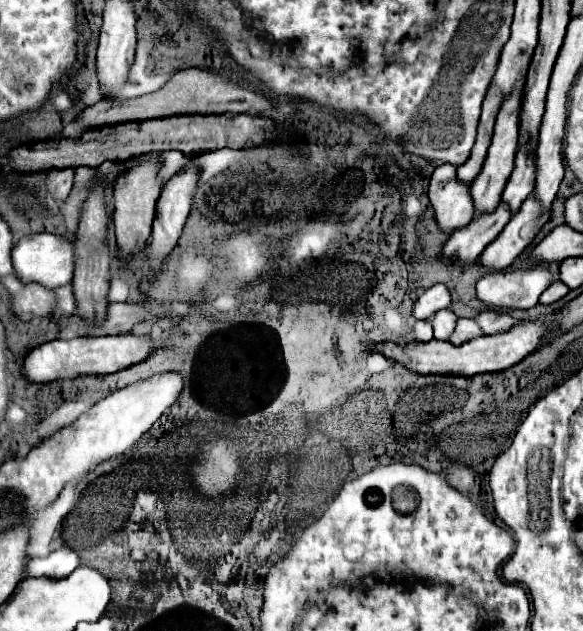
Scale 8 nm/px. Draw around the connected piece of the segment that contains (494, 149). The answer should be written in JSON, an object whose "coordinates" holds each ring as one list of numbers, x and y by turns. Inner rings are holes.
{"coordinates":[[516,97,514,101,506,101,506,105,502,105,498,119,496,119,492,145,488,149,488,157,484,161,482,173,474,179,474,185,470,185,470,195,472,195,474,207,476,207,474,217,492,213,498,207,498,201,502,195,502,185,506,185,506,177,510,177,510,169,514,167,514,157,516,157,516,149,518,149,518,101,522,101,522,99]]}

